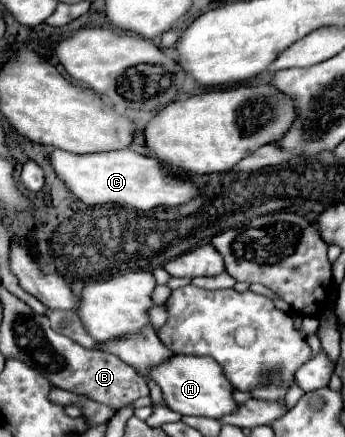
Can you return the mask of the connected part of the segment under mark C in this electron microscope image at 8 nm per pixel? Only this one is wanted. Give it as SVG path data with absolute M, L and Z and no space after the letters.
M54 149L50 155L50 165L54 173L62 179L62 183L86 205L102 205L102 203L122 203L136 209L154 209L160 205L172 207L174 203L186 203L196 195L196 187L188 181L174 177L160 161L154 157L146 157L134 153L130 149L106 151L106 153L90 153L76 155L68 151Z

